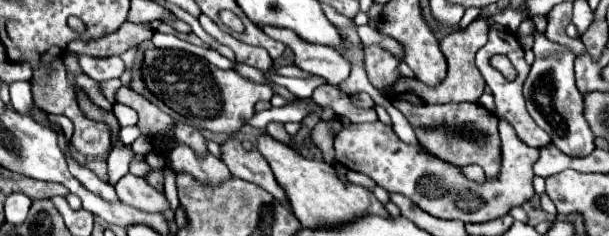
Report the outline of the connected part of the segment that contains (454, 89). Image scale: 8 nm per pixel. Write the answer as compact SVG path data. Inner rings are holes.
M478 17L476 21L472 21L466 29L462 31L452 31L448 33L442 41L440 41L440 47L442 47L442 53L448 61L448 75L446 79L436 85L436 87L428 87L416 79L410 79L410 77L398 77L398 81L384 91L384 95L390 99L390 101L410 101L414 105L430 105L430 104L446 104L446 103L462 103L462 101L472 101L476 103L480 99L480 95L484 93L484 79L480 75L480 71L476 69L474 65L474 55L476 51L486 45L486 37L488 37L488 23L484 17Z

